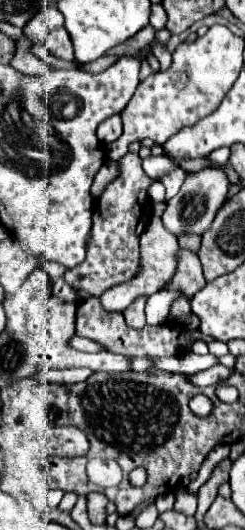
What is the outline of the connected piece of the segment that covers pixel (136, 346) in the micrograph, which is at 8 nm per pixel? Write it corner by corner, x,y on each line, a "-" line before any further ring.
88,298
84,302
78,304
78,314
76,314
76,332
78,336
96,340
100,344
106,346
108,352
118,352
122,356
174,356
183,351
190,351
195,340
210,342
212,338
202,334
199,329
184,330
178,326
170,326
170,324
160,324
160,326
144,326
142,330
134,330
130,326
126,326
126,322
118,322
118,318
122,318
122,314
116,312
106,312
100,302
96,298

